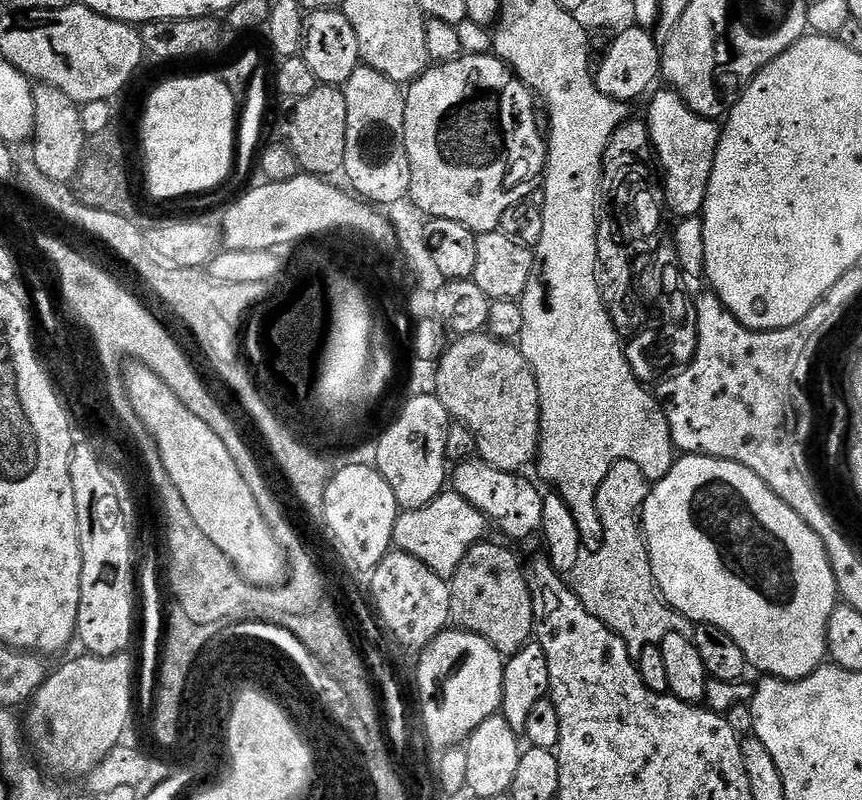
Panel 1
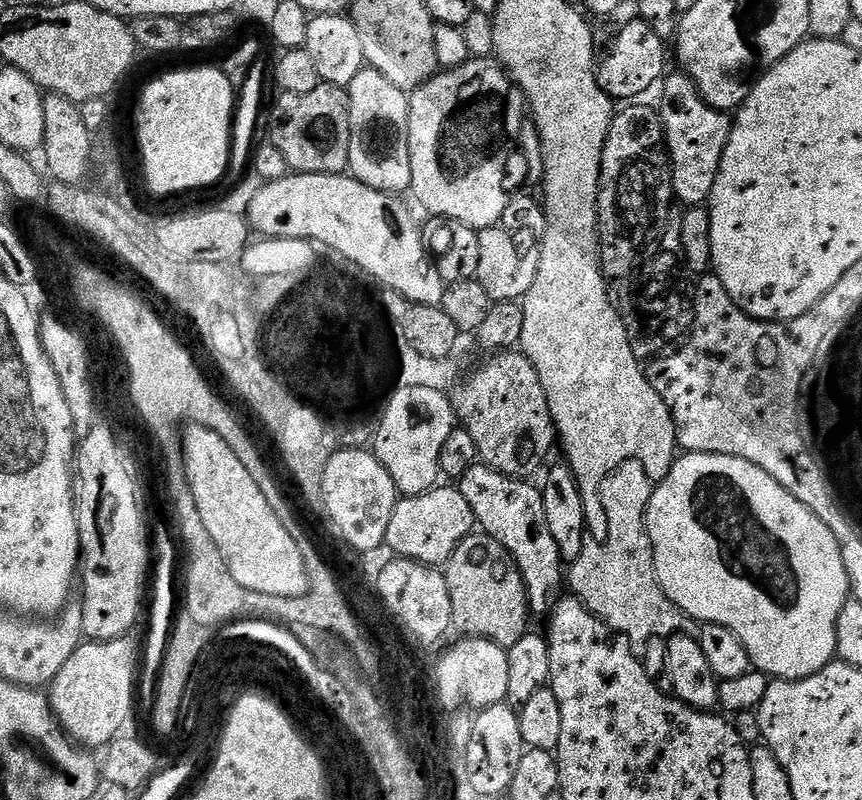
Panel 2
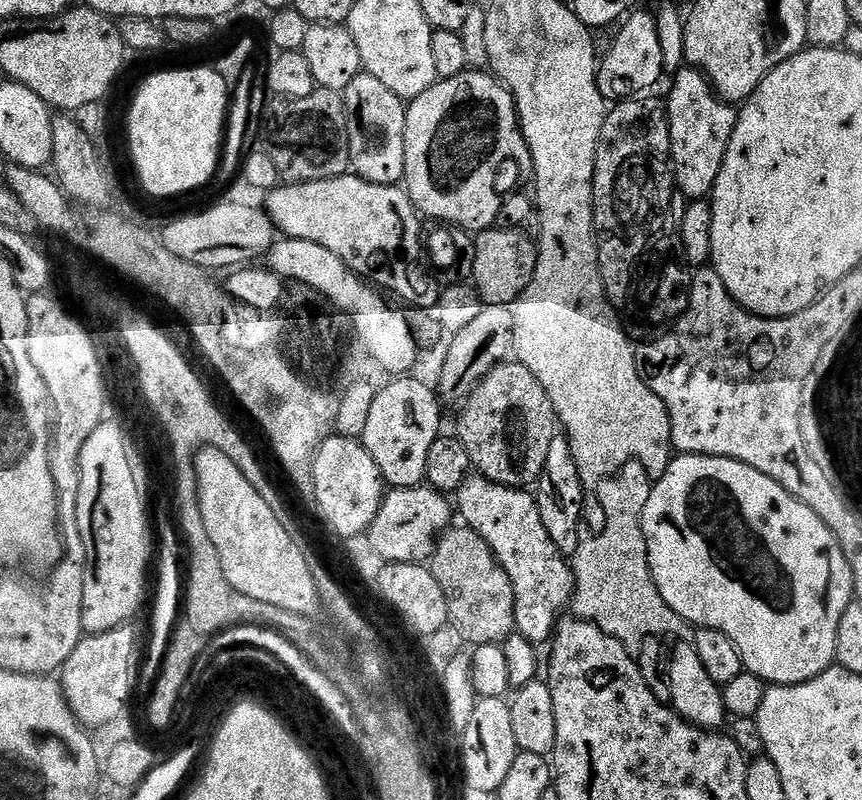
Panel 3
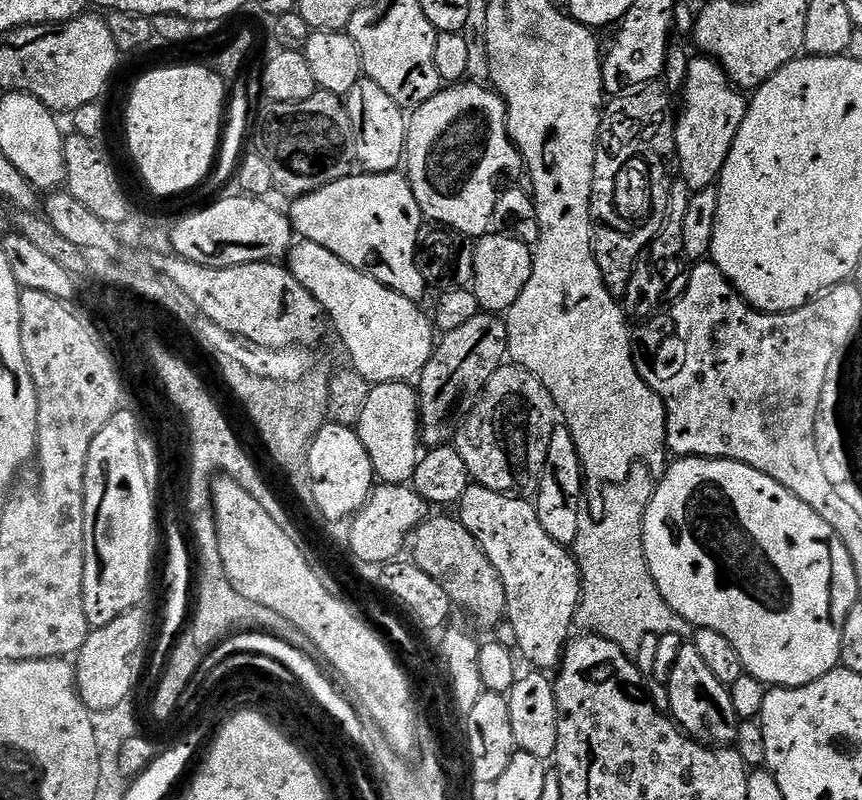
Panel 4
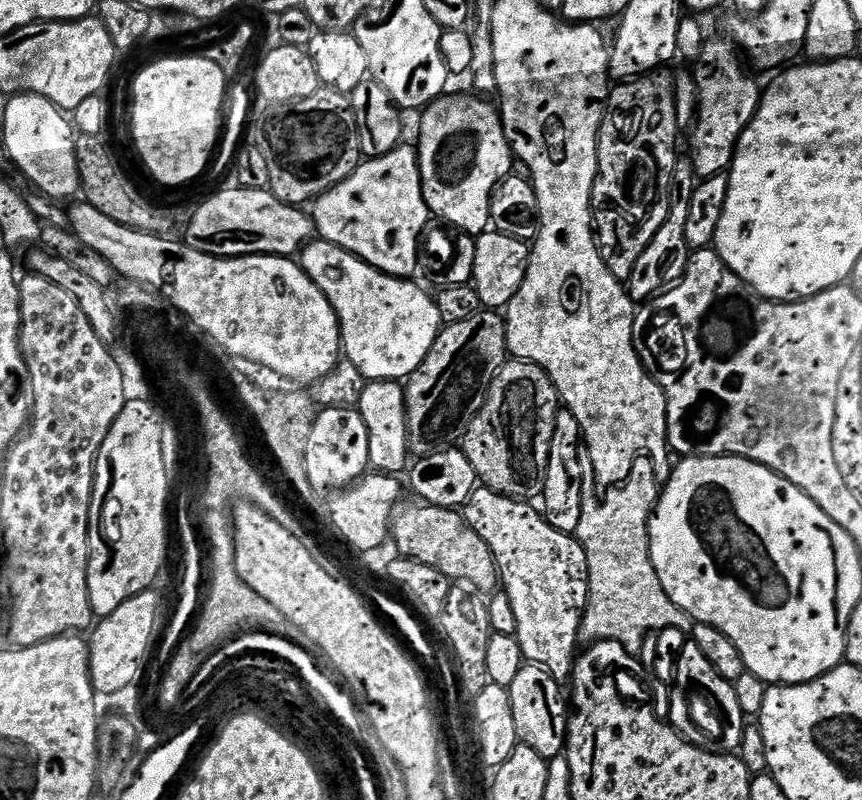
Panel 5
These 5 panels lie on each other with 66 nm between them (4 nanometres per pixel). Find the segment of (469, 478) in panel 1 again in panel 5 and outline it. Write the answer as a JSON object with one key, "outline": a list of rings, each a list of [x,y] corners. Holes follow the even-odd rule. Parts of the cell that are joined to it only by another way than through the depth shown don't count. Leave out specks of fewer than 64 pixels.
{"outline":[[[477,486],[464,503],[462,515],[464,521],[482,538],[482,542],[490,546],[492,557],[496,559],[503,595],[510,598],[514,619],[518,621],[514,635],[525,661],[545,668],[555,680],[568,682],[571,681],[572,668],[576,664],[576,644],[581,643],[580,623],[588,605],[588,563],[579,539],[554,530],[554,526],[550,526],[550,522],[546,522],[543,515],[532,507],[531,503],[504,496],[493,488]]]}

